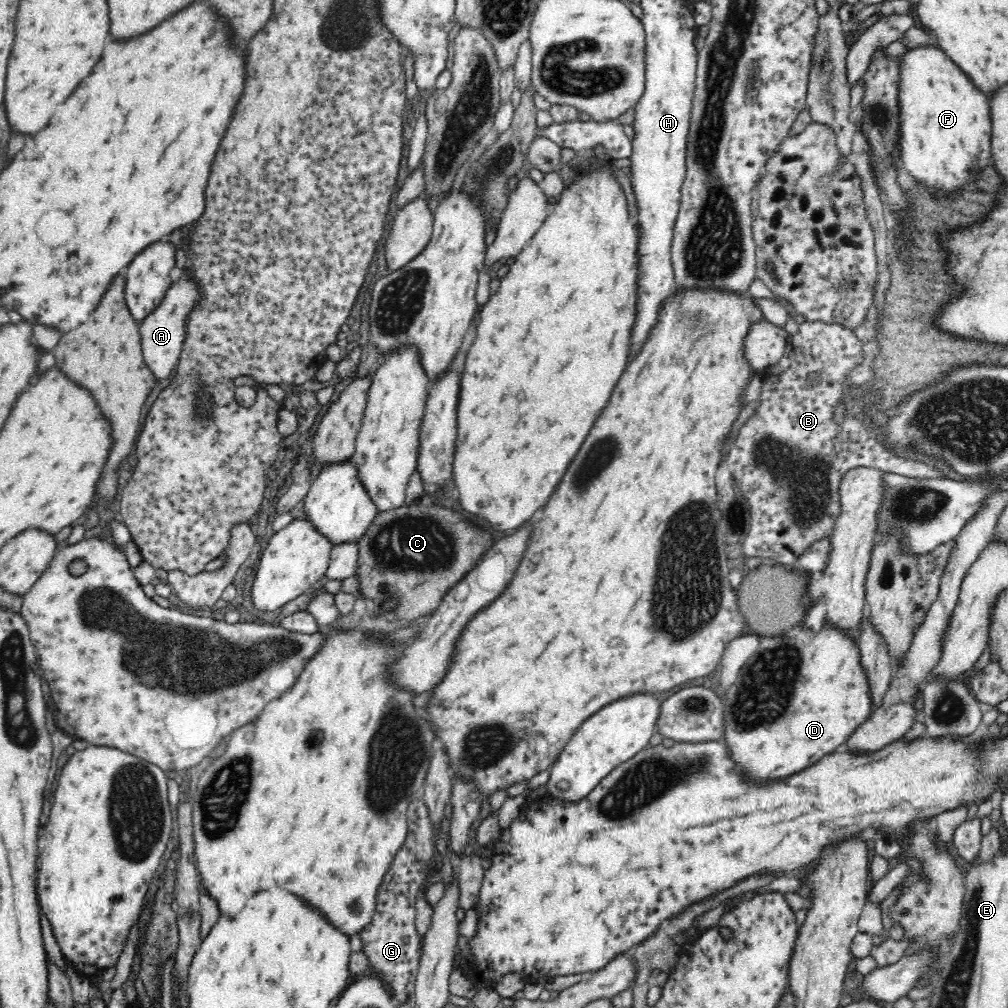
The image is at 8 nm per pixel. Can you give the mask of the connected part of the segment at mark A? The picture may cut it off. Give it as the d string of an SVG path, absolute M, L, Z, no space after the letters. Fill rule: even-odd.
M186 275L173 284L166 293L162 303L144 320L138 322L138 334L140 335L142 356L149 370L154 376L155 383L162 378L168 378L174 366L178 364L178 356L182 352L184 344L184 332L186 332L186 318L191 314L193 307L199 300L198 289Z

